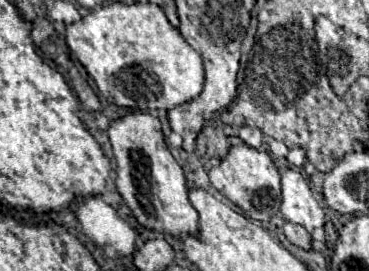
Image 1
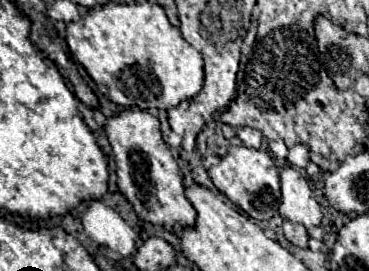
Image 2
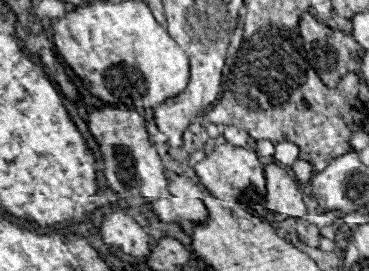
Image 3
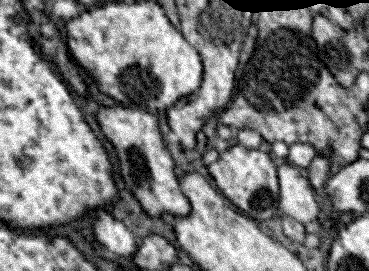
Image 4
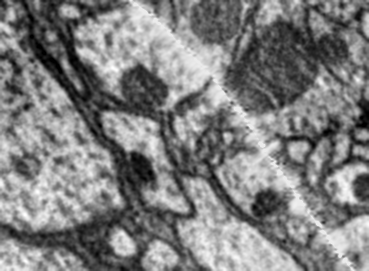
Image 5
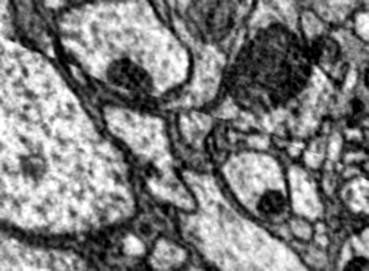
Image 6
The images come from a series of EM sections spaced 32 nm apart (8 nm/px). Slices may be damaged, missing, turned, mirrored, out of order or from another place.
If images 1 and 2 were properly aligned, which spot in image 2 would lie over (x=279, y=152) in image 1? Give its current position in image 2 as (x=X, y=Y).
(x=279, y=152)

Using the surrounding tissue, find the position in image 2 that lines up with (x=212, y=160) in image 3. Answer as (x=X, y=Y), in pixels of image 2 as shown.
(x=226, y=162)

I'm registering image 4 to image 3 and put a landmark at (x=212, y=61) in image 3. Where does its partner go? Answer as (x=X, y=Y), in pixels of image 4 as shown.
(x=226, y=63)

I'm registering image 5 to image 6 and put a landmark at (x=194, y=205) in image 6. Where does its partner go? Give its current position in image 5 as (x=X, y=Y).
(x=188, y=206)

